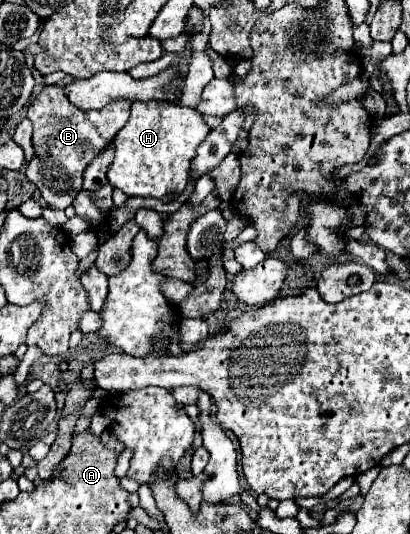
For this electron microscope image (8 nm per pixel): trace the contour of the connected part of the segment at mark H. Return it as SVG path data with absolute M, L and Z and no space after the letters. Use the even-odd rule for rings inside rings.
M134 101L130 121L120 129L114 139L114 161L108 167L108 181L112 187L120 189L128 197L154 197L164 203L174 201L186 187L190 161L196 155L198 145L206 139L210 127L204 123L204 117L190 107L180 107L178 103L166 101Z

